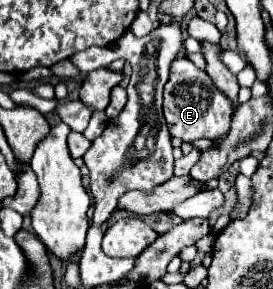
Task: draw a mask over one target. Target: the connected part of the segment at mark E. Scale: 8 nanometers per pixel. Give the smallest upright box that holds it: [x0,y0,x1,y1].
[163,56,231,142]

